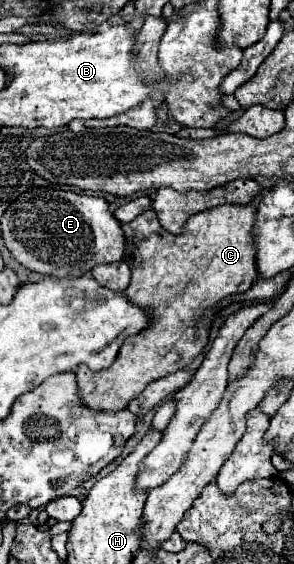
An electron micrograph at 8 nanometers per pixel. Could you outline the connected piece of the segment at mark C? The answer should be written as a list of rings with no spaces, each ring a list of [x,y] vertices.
[[[224,204],[200,214],[194,214],[188,224],[184,226],[184,232],[180,236],[168,234],[154,210],[142,212],[136,216],[136,220],[122,224],[122,230],[126,234],[126,254],[124,262],[132,270],[130,286],[124,290],[126,298],[134,302],[136,306],[144,308],[150,314],[150,324],[146,330],[126,338],[122,344],[114,364],[106,370],[92,372],[88,366],[80,366],[76,372],[78,382],[78,400],[84,406],[92,406],[94,410],[124,410],[130,400],[134,400],[150,382],[170,376],[182,368],[186,368],[208,344],[208,332],[212,326],[212,318],[218,310],[220,300],[246,292],[254,280],[258,278],[256,264],[254,264],[254,240],[252,240],[252,228],[256,222],[256,206],[234,206]]]

